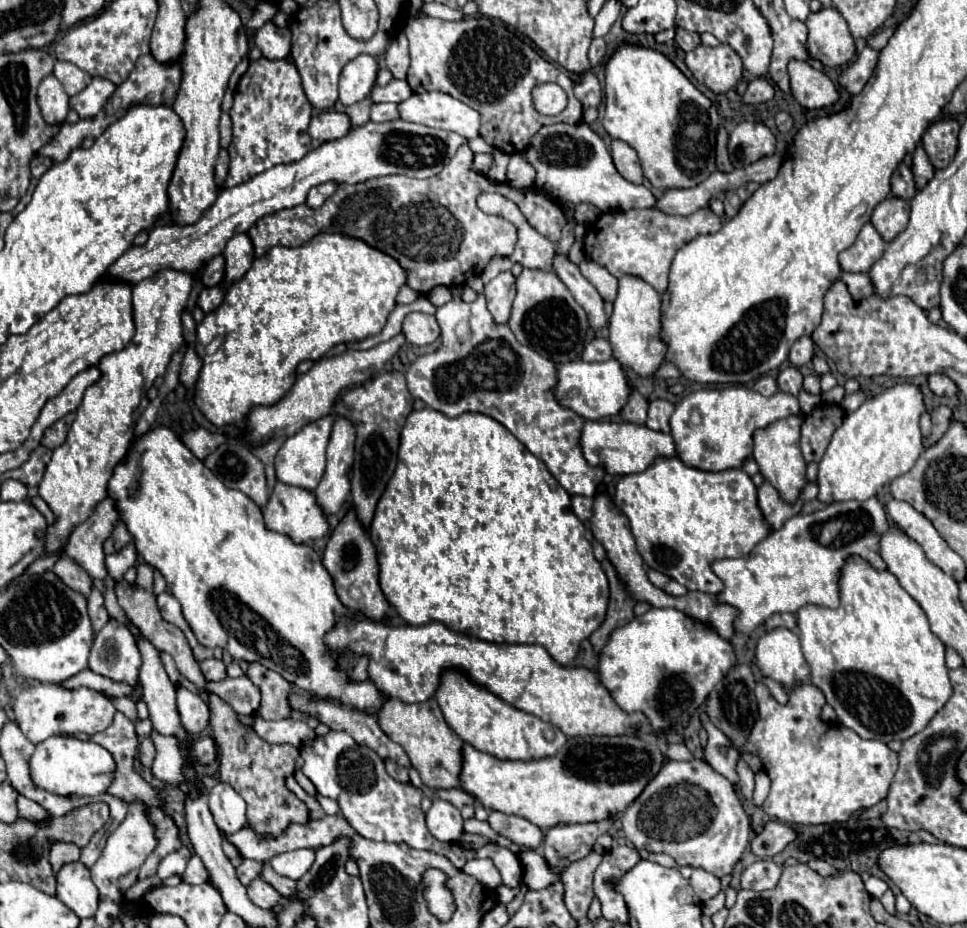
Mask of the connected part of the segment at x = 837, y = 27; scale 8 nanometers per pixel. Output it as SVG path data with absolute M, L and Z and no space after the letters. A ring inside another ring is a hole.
M823 8L807 18L807 51L827 67L847 64L855 56L855 42L845 18L835 8Z

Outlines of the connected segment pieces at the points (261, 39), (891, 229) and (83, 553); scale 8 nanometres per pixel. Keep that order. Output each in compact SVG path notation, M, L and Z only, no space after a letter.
M271 22L255 32L253 42L269 60L285 60L291 54L291 30L277 28Z
M897 196L885 198L875 206L871 214L871 224L877 228L885 242L891 242L899 232L905 230L909 222L909 202Z
M105 498L97 504L95 512L89 516L87 522L77 526L63 550L63 554L75 560L91 578L105 578L105 552L103 542L113 530L113 522L119 522L117 510L111 498Z

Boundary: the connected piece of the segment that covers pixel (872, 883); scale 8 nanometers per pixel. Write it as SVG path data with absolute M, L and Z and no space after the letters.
M869 876L869 880L865 882L865 888L869 890L869 894L871 894L871 896L881 898L881 896L883 896L883 892L887 890L887 884L885 884L881 878L877 878L877 876Z

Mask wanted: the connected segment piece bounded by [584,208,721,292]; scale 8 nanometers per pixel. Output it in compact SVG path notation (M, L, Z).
M701 208L685 218L661 214L661 210L637 210L627 212L606 212L599 215L593 224L594 232L587 232L584 240L586 255L607 268L615 278L633 274L649 282L657 292L665 290L669 276L669 266L675 252L691 242L697 236L713 234L721 228L721 218L715 216L709 208Z

